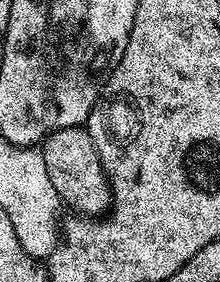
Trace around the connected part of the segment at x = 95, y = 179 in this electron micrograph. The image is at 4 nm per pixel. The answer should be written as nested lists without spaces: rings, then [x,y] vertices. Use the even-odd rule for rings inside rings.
[[[78,126],[53,132],[41,141],[39,149],[58,198],[66,209],[70,208],[70,213],[94,218],[108,213],[113,203],[113,191],[88,127]]]

